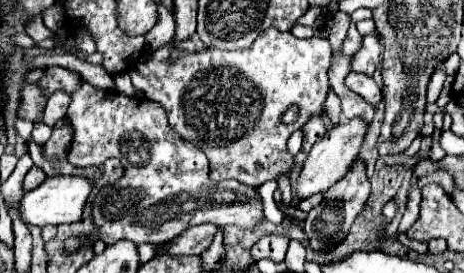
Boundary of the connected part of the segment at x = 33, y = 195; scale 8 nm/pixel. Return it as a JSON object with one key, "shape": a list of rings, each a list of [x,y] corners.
{"shape":[[[49,176],[41,186],[37,186],[31,192],[25,192],[21,200],[21,214],[27,224],[37,224],[37,226],[59,226],[59,224],[73,224],[81,218],[87,198],[93,192],[97,184],[91,178],[85,176]]]}

